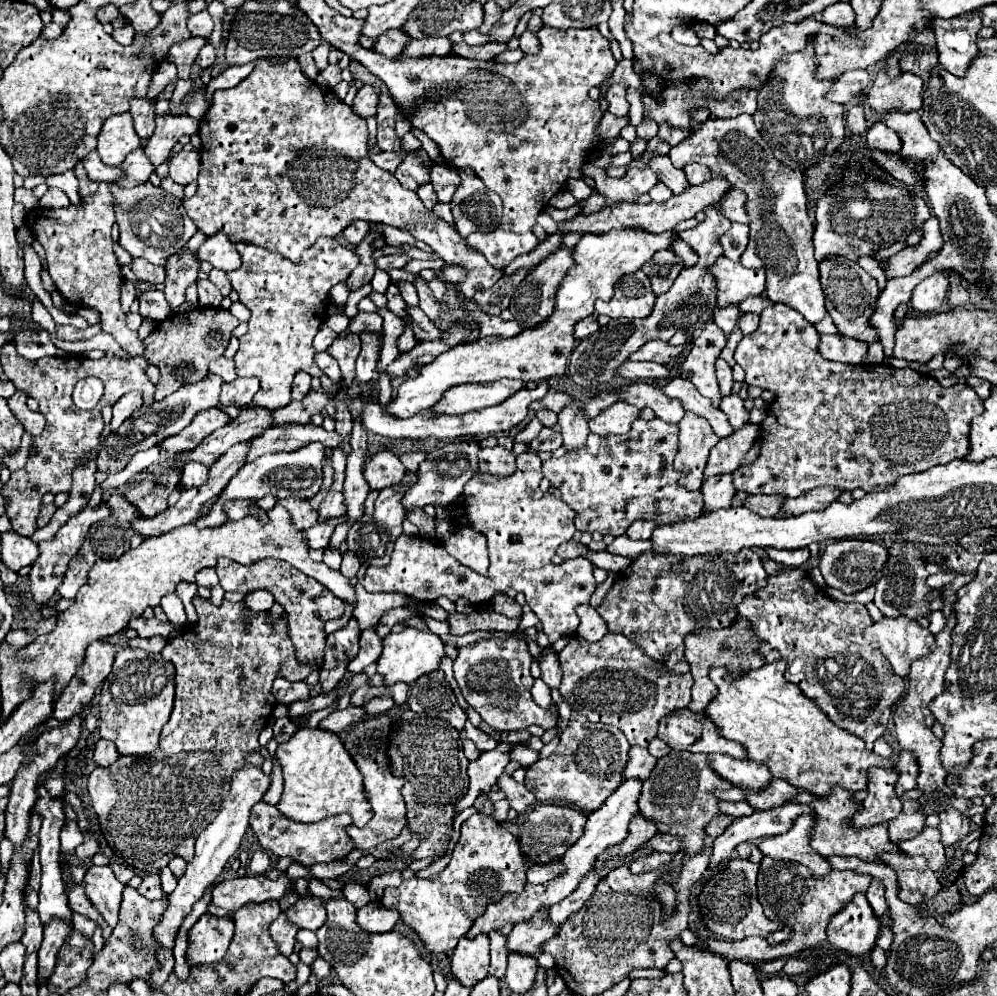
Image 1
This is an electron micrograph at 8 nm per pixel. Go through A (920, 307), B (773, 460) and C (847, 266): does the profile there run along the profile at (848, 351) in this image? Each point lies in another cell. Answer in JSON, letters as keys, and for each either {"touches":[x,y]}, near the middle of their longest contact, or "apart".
{"A":"apart","B":{"touches":[834,360]},"C":{"touches":[854,338]}}

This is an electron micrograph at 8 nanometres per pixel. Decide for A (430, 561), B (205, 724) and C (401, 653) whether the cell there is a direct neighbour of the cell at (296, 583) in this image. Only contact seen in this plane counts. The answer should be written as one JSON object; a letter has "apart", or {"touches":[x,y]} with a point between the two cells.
{"A":"apart","B":{"touches":[293,642]},"C":"apart"}

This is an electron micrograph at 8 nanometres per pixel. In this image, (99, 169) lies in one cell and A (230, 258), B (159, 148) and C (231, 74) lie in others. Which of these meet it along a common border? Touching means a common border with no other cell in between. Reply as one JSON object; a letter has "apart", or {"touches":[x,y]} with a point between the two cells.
{"A":"apart","B":"apart","C":"apart"}

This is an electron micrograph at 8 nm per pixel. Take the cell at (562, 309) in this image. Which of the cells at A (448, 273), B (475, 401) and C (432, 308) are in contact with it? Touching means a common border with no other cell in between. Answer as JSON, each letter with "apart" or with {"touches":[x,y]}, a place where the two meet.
{"A":"apart","B":{"touches":[478,383]},"C":"apart"}

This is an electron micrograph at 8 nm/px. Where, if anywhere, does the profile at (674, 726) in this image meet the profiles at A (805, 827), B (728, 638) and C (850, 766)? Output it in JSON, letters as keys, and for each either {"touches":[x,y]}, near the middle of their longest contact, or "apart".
{"A":"apart","B":{"touches":[695,712]},"C":{"touches":[728,738]}}

